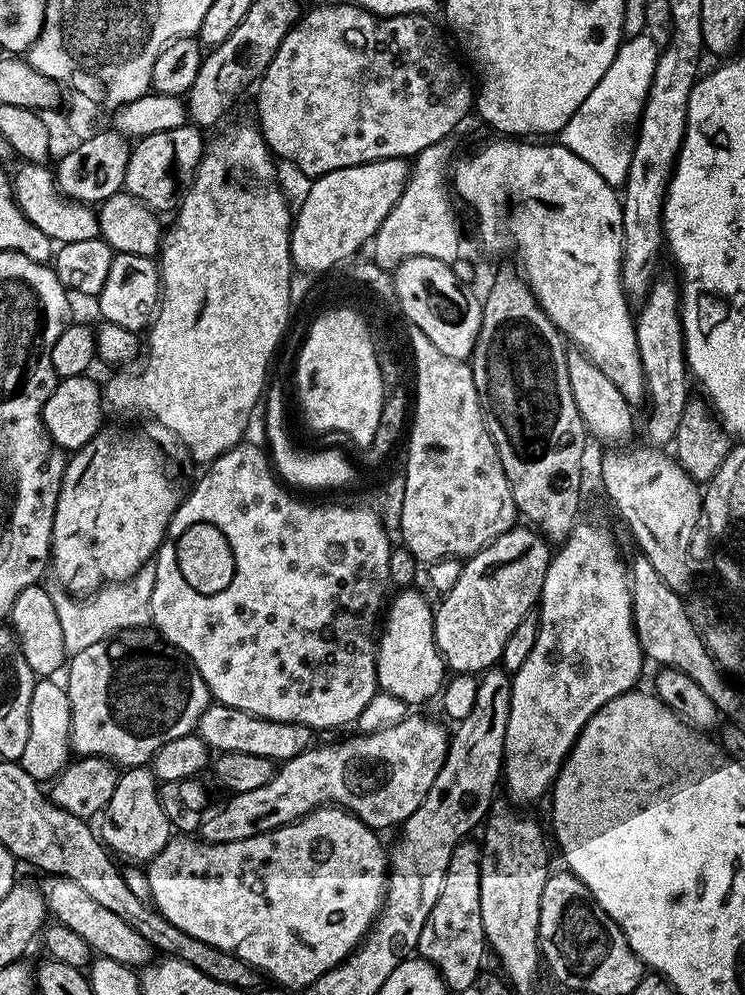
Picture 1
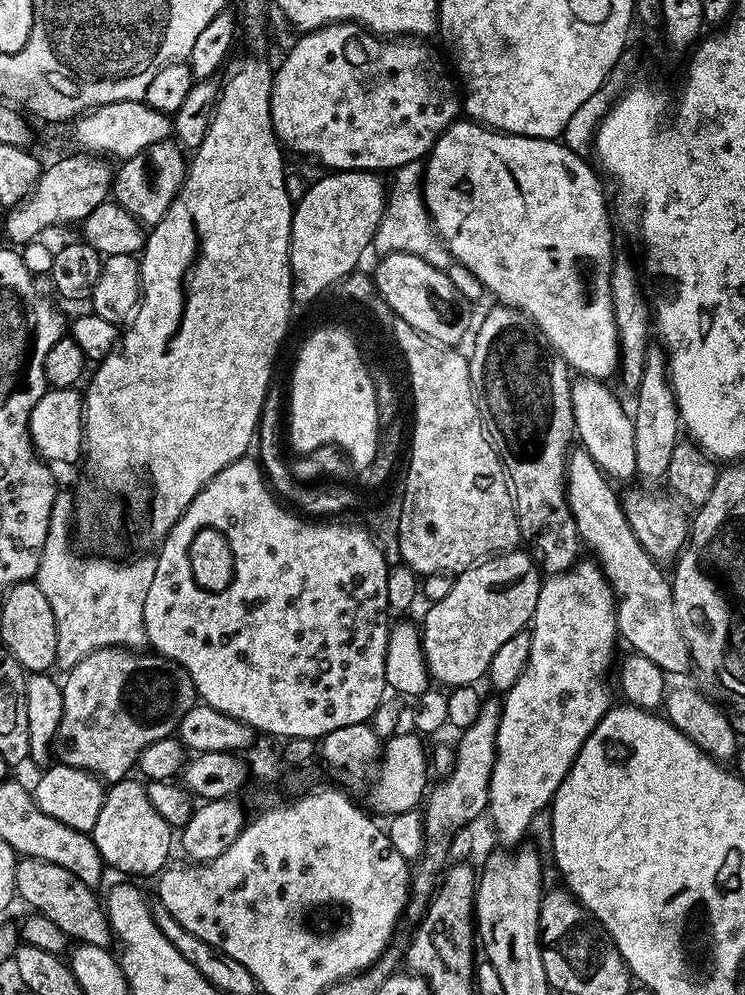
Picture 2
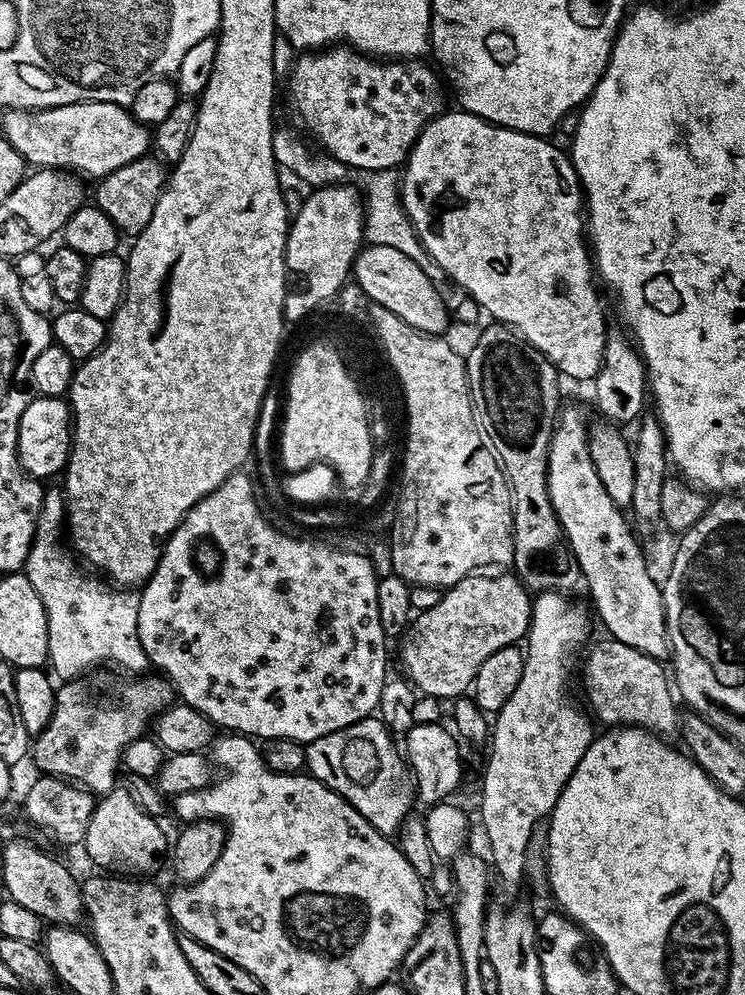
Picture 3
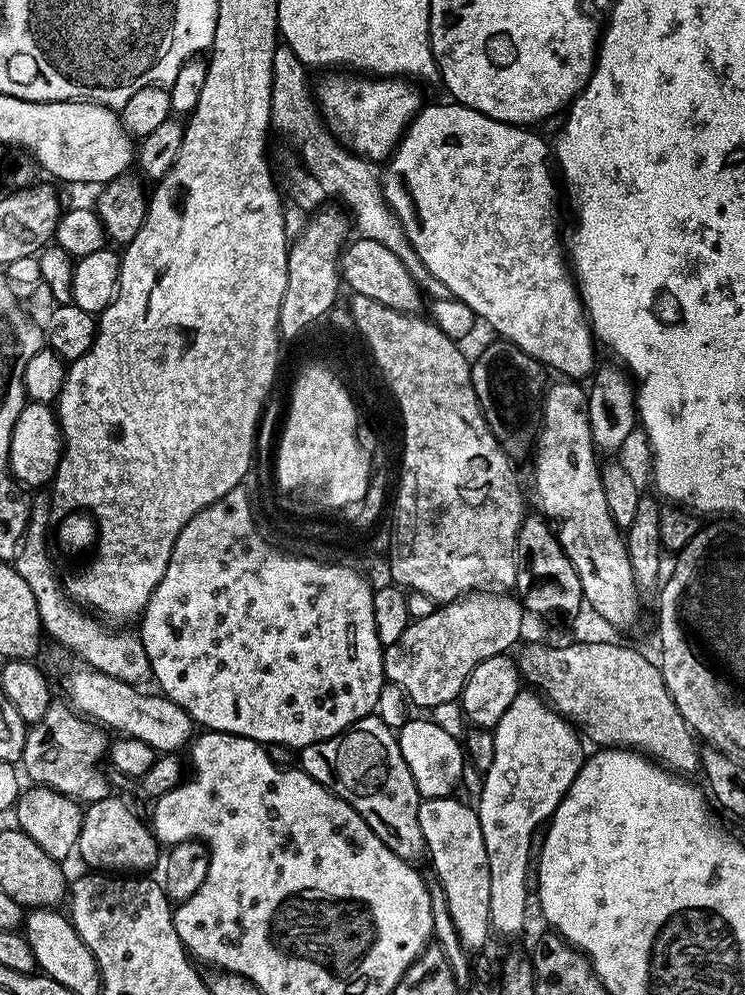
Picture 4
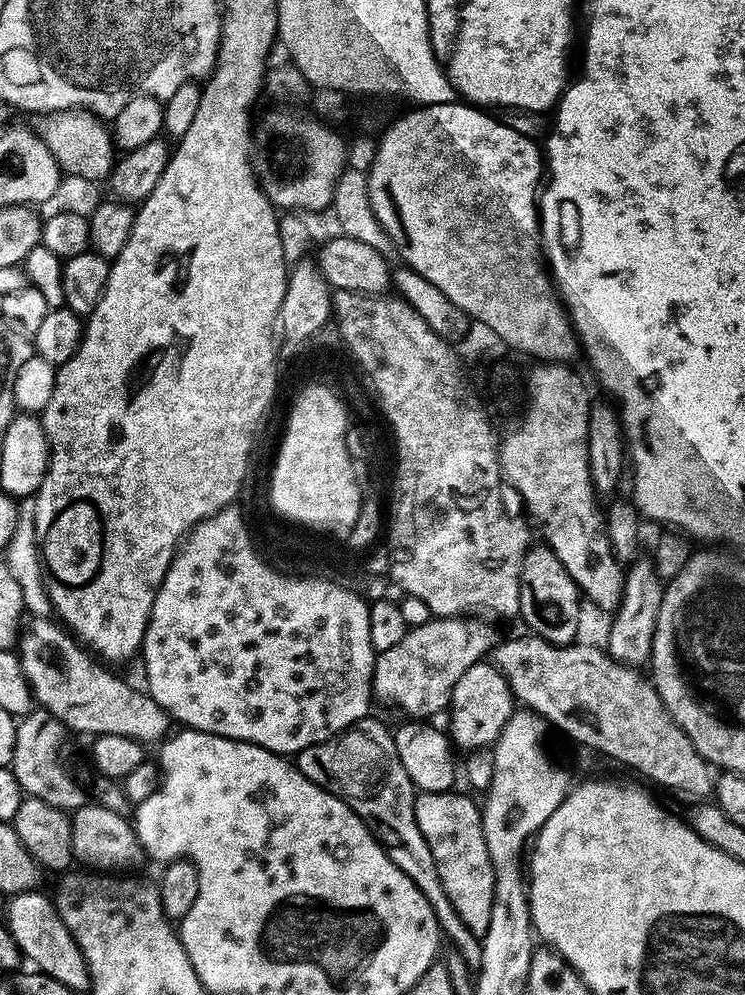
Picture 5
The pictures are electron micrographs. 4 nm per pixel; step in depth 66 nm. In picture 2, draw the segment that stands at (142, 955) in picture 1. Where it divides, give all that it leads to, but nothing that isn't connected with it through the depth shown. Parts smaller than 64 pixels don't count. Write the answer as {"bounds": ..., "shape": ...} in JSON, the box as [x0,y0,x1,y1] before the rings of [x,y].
{"bounds":[16,859,113,948],"shape":[[[17,859],[16,862],[16,896],[24,899],[29,904],[33,913],[50,918],[58,930],[62,930],[65,937],[81,944],[93,944],[108,948],[113,943],[112,928],[108,924],[108,916],[105,915],[101,901],[96,900],[93,889],[82,878],[70,874],[70,870],[62,870],[62,866],[54,866],[54,862],[42,862],[41,860]]]}

